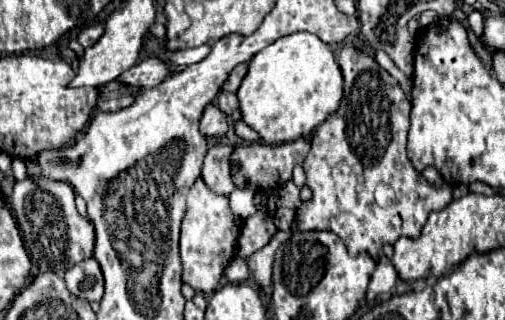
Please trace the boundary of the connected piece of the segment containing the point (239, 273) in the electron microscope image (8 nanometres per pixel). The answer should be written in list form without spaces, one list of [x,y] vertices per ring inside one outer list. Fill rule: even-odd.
[[[233,258],[229,262],[229,266],[225,268],[225,276],[229,282],[243,282],[249,278],[249,270],[247,270],[247,264],[243,258]]]

